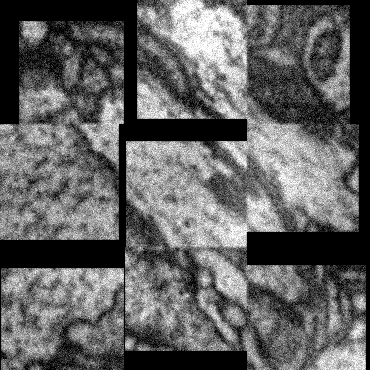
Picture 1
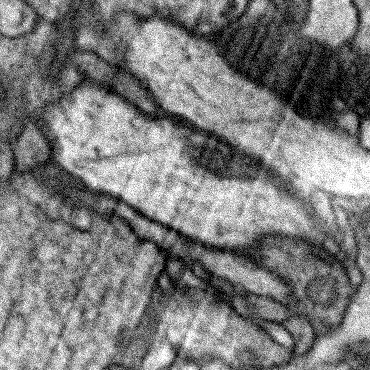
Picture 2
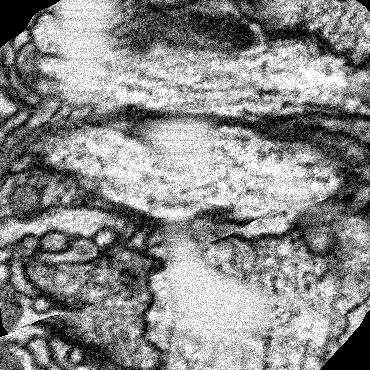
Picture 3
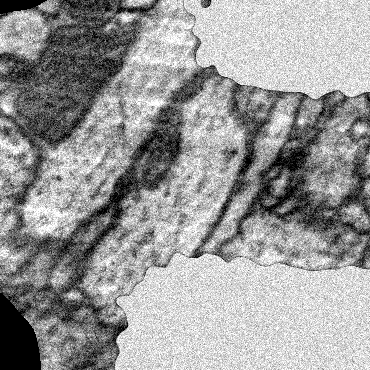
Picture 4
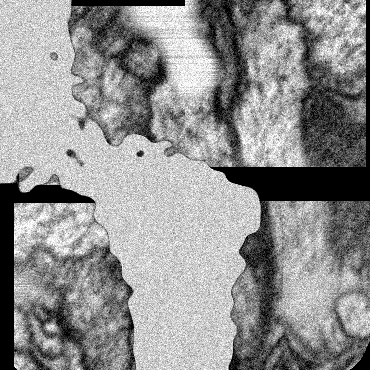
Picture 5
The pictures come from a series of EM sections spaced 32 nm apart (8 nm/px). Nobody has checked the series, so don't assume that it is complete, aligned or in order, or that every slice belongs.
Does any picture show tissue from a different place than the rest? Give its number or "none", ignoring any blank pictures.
none

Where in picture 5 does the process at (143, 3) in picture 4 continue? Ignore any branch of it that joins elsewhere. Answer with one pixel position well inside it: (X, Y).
(358, 314)

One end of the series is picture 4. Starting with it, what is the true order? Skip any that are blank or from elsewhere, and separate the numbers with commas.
4, 2, 5, 1, 3

